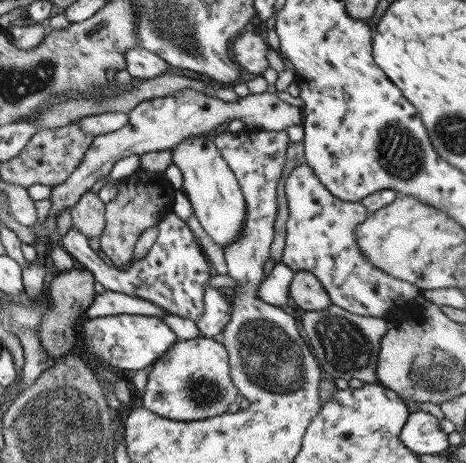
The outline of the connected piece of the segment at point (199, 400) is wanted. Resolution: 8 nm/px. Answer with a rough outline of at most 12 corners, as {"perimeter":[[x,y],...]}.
{"perimeter":[[219,338],[178,339],[142,408],[196,421],[240,400]]}

